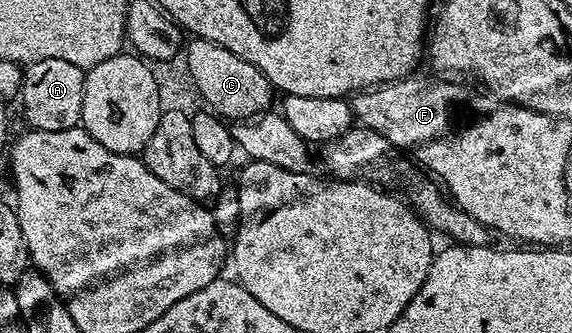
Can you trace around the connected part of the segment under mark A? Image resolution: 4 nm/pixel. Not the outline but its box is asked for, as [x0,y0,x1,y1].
[21,59,86,131]

